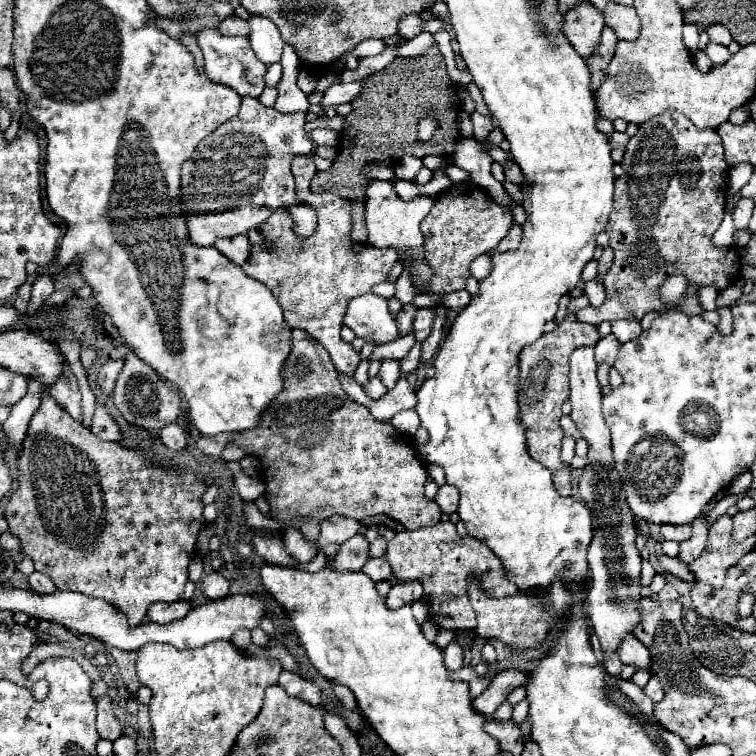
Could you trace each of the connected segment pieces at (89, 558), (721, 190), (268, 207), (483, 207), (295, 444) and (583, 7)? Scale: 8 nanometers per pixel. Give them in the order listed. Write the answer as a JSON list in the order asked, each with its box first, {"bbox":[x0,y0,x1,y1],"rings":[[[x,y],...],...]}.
[{"bbox":[5,392,205,626],"rings":[[[43,392],[41,408],[31,418],[27,436],[23,440],[23,452],[21,452],[21,458],[19,458],[19,488],[15,490],[15,494],[7,502],[5,518],[9,522],[9,532],[19,538],[25,554],[35,562],[37,572],[47,574],[59,590],[61,588],[73,590],[73,592],[81,592],[81,594],[87,594],[87,596],[93,596],[93,598],[103,598],[103,600],[115,604],[117,610],[121,610],[127,616],[127,622],[131,626],[137,626],[145,620],[147,608],[149,608],[151,602],[173,604],[173,602],[181,600],[183,586],[187,582],[187,564],[193,558],[197,532],[205,522],[203,520],[203,504],[199,502],[199,496],[203,496],[203,492],[205,492],[205,484],[203,484],[203,480],[195,478],[195,474],[183,472],[179,468],[175,470],[175,468],[165,466],[165,464],[155,464],[147,452],[127,450],[127,448],[119,446],[117,442],[99,440],[91,430],[83,428],[77,420],[73,420],[69,416],[69,412],[65,412],[47,392]]]},{"bbox":[577,112,741,326],"rings":[[[665,112],[665,114],[655,116],[653,120],[649,120],[649,122],[645,122],[645,124],[639,126],[637,134],[631,136],[631,140],[629,140],[629,144],[627,144],[627,148],[625,148],[625,158],[631,158],[631,160],[623,162],[623,176],[615,180],[613,212],[611,212],[609,224],[607,224],[607,228],[605,228],[605,232],[607,232],[609,238],[611,238],[611,240],[609,240],[609,246],[611,246],[611,250],[613,250],[613,254],[615,254],[613,266],[609,268],[609,272],[607,272],[607,276],[605,276],[605,280],[603,280],[603,286],[605,286],[605,302],[603,302],[599,308],[587,306],[587,308],[579,310],[579,312],[577,312],[577,320],[599,326],[603,320],[611,320],[611,322],[613,322],[613,320],[619,320],[619,318],[637,318],[637,320],[641,320],[641,318],[643,318],[647,312],[651,312],[651,310],[655,310],[655,312],[665,312],[667,306],[665,306],[665,302],[663,302],[661,296],[659,296],[659,288],[661,288],[663,280],[667,280],[667,278],[673,276],[673,274],[685,276],[685,278],[687,278],[687,284],[689,284],[687,290],[685,290],[685,296],[681,298],[681,310],[683,310],[687,316],[701,314],[703,308],[697,304],[697,298],[695,298],[697,288],[699,288],[699,286],[715,286],[715,288],[723,290],[723,288],[727,288],[729,284],[733,284],[733,282],[739,278],[739,272],[741,272],[739,248],[737,248],[737,246],[719,248],[719,246],[713,244],[713,234],[715,234],[715,230],[719,228],[719,224],[721,224],[721,220],[723,220],[725,202],[727,202],[727,170],[729,170],[729,166],[727,166],[727,162],[725,162],[725,158],[723,158],[721,138],[717,136],[715,130],[697,130],[697,128],[691,124],[691,120],[685,118],[685,116],[681,116],[679,112]]]},{"bbox":[181,98,317,246],"rings":[[[243,98],[241,110],[235,118],[221,124],[213,134],[209,134],[195,148],[193,156],[181,168],[181,208],[191,206],[191,212],[183,212],[187,224],[187,236],[197,246],[213,246],[219,238],[231,238],[237,234],[247,234],[249,230],[259,230],[261,224],[279,206],[289,206],[293,210],[295,230],[299,236],[311,236],[317,226],[315,212],[295,198],[295,180],[289,170],[291,160],[299,154],[309,154],[309,138],[303,132],[305,112],[281,114],[275,108],[263,106],[257,98]]]},{"bbox":[420,182,513,294],"rings":[[[465,182],[453,184],[449,190],[439,194],[435,200],[435,206],[420,224],[420,230],[424,236],[425,262],[429,264],[429,268],[433,268],[433,280],[429,280],[427,290],[437,294],[449,294],[465,288],[465,280],[469,278],[469,264],[483,252],[491,252],[493,248],[497,248],[497,244],[507,236],[507,230],[511,226],[513,226],[511,216],[489,196],[489,192],[485,192],[483,188],[477,188],[471,182],[467,186]]]},{"bbox":[197,330,441,564],"rings":[[[293,330],[293,350],[285,364],[283,376],[285,376],[285,386],[281,394],[277,394],[277,398],[265,410],[265,418],[259,424],[259,428],[245,430],[239,434],[221,434],[215,438],[201,436],[197,440],[197,448],[209,456],[221,456],[223,446],[233,440],[247,454],[259,456],[265,474],[267,502],[271,506],[269,514],[273,520],[279,520],[283,524],[281,540],[285,544],[285,550],[295,560],[307,564],[317,554],[317,544],[305,538],[303,532],[295,532],[295,526],[291,524],[295,518],[315,518],[323,522],[335,514],[349,516],[353,520],[387,514],[393,520],[401,522],[407,530],[417,530],[439,522],[441,518],[439,506],[435,502],[429,502],[423,494],[427,472],[415,448],[397,428],[393,428],[391,422],[375,420],[369,408],[355,404],[341,390],[329,352],[305,330]]]},{"bbox":[565,2,603,62],"rings":[[[589,2],[579,4],[577,8],[565,14],[565,34],[579,56],[587,62],[593,56],[593,50],[599,44],[601,30],[603,30],[603,14]]]}]

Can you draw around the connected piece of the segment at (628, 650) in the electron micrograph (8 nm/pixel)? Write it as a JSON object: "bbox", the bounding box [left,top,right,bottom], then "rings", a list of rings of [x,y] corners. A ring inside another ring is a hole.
{"bbox":[619,636,651,672],"rings":[[[627,636],[621,642],[621,650],[619,650],[619,658],[623,664],[631,664],[637,670],[647,670],[651,672],[651,654],[647,652],[645,644],[641,644],[635,636]]]}

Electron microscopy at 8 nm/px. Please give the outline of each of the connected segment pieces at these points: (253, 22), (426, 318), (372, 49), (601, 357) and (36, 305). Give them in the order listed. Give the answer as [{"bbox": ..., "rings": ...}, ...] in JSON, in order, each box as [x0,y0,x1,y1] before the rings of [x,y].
[{"bbox":[247,14,283,64],"rings":[[[251,14],[247,18],[247,24],[251,28],[251,32],[249,32],[251,48],[257,54],[257,58],[263,64],[281,62],[283,40],[281,40],[281,34],[279,34],[277,26],[269,18],[265,18],[261,14]]]},{"bbox":[413,308,437,342],"rings":[[[421,308],[421,310],[417,312],[417,320],[415,320],[415,324],[413,324],[413,328],[415,328],[413,334],[415,334],[415,338],[417,338],[419,342],[423,342],[423,340],[429,336],[435,318],[437,318],[437,308]]]},{"bbox":[351,38,385,58],"rings":[[[369,38],[365,42],[361,42],[353,52],[351,56],[355,58],[365,58],[365,56],[375,56],[375,54],[381,54],[385,48],[385,42],[383,40],[375,40],[375,38]]]},{"bbox":[595,336,619,366],"rings":[[[605,336],[605,338],[601,338],[599,342],[597,342],[597,346],[595,346],[595,360],[597,360],[597,364],[599,362],[607,362],[609,366],[615,362],[615,358],[617,358],[617,352],[619,352],[619,340],[615,338],[615,336]]]},{"bbox":[25,276,55,316],"rings":[[[39,276],[35,282],[33,282],[33,290],[31,290],[31,300],[27,304],[27,310],[25,310],[25,316],[31,316],[35,314],[37,310],[43,308],[45,300],[55,292],[53,288],[53,280],[49,276]]]}]

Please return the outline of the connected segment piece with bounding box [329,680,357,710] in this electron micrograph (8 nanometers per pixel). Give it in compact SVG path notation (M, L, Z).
M331 680L329 684L331 684L335 696L341 700L341 704L343 704L345 708L351 708L351 710L353 710L353 708L357 706L357 704L355 704L355 696L353 696L353 692L351 692L347 686L343 686L343 684L335 682L335 680Z

